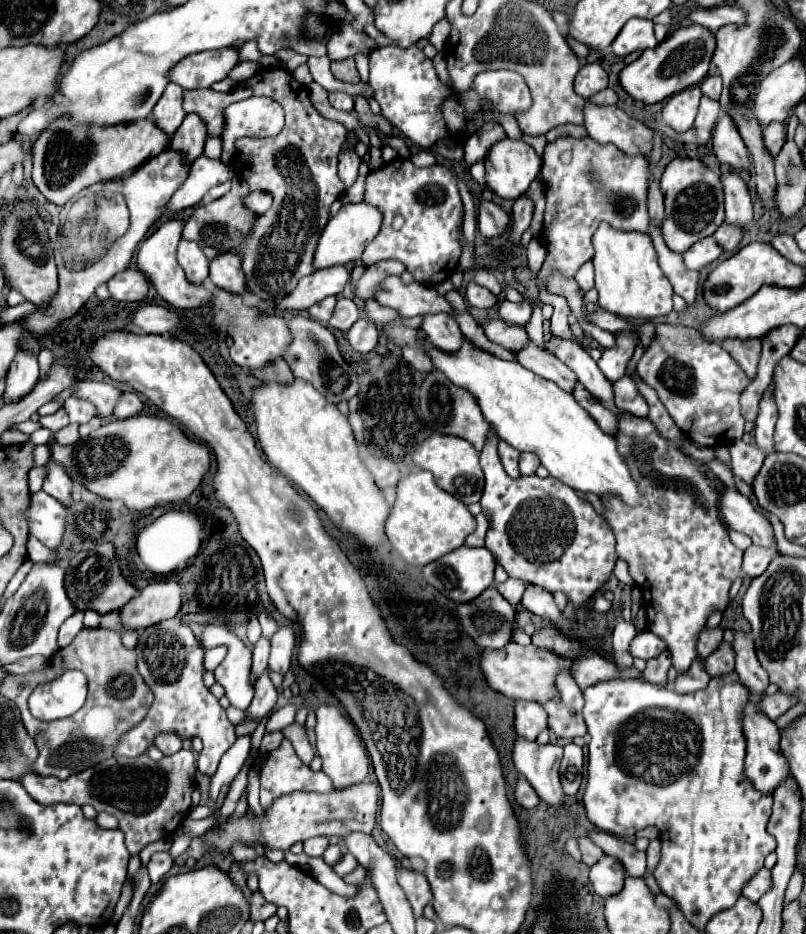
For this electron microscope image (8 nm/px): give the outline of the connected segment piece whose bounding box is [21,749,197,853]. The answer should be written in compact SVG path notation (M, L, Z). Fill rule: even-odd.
M181 749L175 755L163 757L159 763L151 761L145 753L135 759L107 759L91 769L75 773L67 779L25 775L21 779L27 793L43 805L75 803L93 805L97 811L107 811L119 819L119 829L125 833L125 845L129 853L139 853L151 841L173 835L177 829L175 815L187 815L191 805L191 793L195 785L195 755Z

